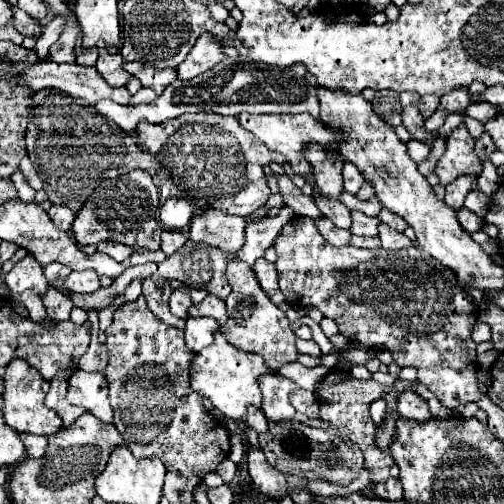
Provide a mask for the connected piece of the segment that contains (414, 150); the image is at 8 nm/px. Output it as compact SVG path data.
M408 140L408 154L410 154L410 158L414 160L414 162L422 162L422 160L426 160L428 158L428 154L430 154L430 146L428 144L424 144L424 142L418 142L418 140Z

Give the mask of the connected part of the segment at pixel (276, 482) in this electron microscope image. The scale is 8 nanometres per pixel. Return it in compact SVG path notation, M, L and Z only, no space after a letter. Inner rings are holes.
M246 448L246 460L248 460L248 470L250 476L254 480L254 484L268 496L268 498L282 498L286 496L286 476L272 468L268 464L268 460L264 458L264 454L260 452L260 448Z

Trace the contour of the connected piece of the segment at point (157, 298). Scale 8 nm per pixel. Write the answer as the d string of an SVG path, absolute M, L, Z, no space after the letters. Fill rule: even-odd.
M152 274L150 278L144 280L144 298L148 302L148 308L154 312L154 316L158 316L162 322L166 322L168 326L176 326L176 328L184 328L186 320L184 318L178 318L170 312L168 308L168 298L172 294L172 288L170 288L170 280L166 280L164 276L160 274Z

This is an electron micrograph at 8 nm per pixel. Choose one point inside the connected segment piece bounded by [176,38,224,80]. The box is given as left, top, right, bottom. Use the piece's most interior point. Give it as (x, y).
(205, 53)

